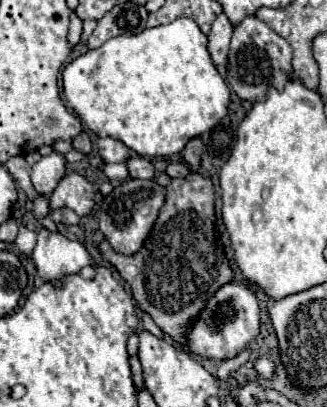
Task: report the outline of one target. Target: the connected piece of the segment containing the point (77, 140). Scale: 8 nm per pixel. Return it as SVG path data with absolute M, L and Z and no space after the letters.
M82 131L78 137L74 137L74 139L72 139L72 149L82 151L82 153L90 153L90 151L92 151L92 143L90 143L88 133Z

